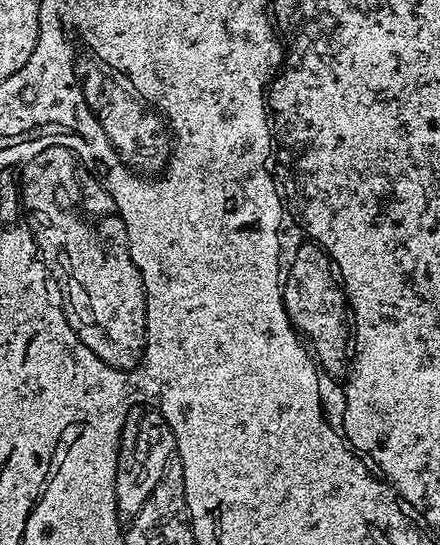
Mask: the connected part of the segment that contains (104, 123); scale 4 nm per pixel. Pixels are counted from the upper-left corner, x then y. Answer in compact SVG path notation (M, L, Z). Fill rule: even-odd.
M72 33L69 45L71 83L75 83L75 91L79 91L79 99L83 99L87 115L91 115L91 119L95 119L95 127L103 131L103 139L107 139L107 147L111 147L115 163L119 163L131 179L139 179L142 183L163 183L163 179L167 179L167 171L171 171L171 163L175 163L175 119L163 111L163 103L155 103L151 95L143 95L143 91L139 91L139 83L131 79L131 71L115 67L115 63L111 63L103 51L91 47L83 35Z

